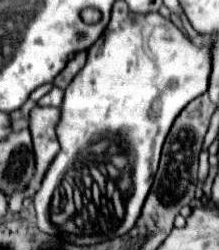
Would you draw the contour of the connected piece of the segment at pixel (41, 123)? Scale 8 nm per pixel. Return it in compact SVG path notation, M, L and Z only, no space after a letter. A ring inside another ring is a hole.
M39 107L31 109L29 117L29 131L33 135L33 149L35 149L35 187L41 183L49 163L59 151L55 127L61 119L61 111L57 107Z

